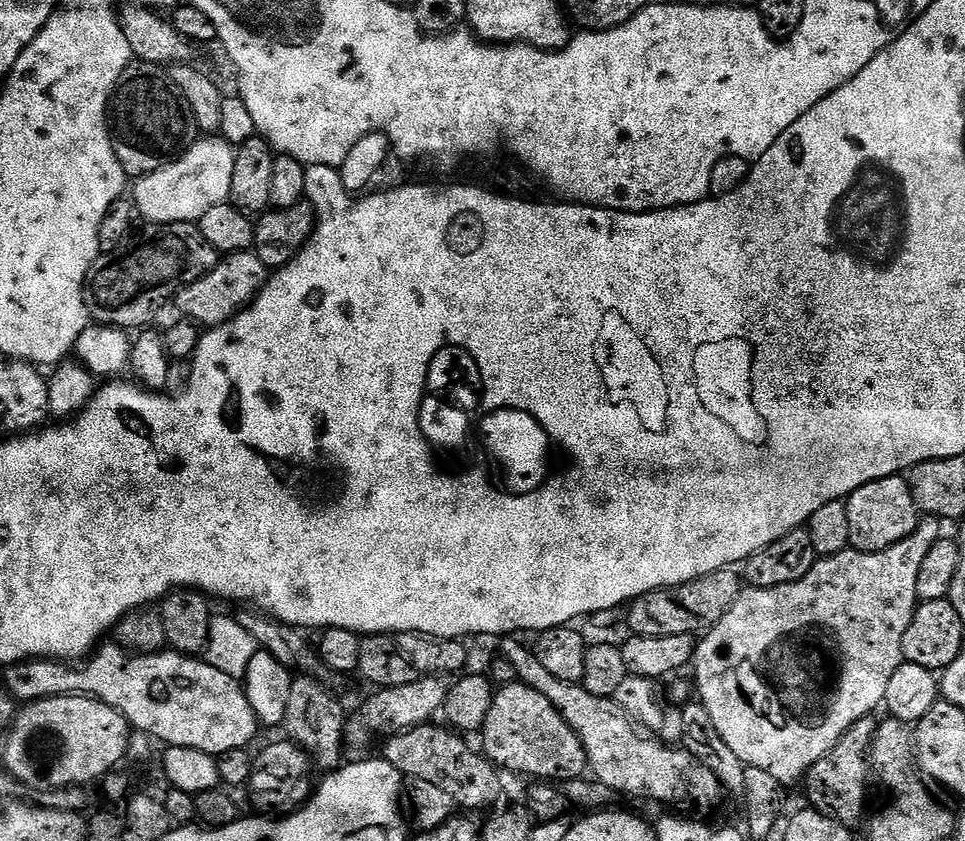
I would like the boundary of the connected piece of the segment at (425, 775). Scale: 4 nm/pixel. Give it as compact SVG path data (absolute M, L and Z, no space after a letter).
M436 722L418 724L385 739L383 759L400 771L404 778L422 778L422 782L431 782L450 794L457 809L469 808L476 812L479 808L488 808L491 804L500 804L503 800L520 800L524 796L525 781L515 772L503 772L487 756L476 752L467 744L463 735L457 734L451 727L439 728Z

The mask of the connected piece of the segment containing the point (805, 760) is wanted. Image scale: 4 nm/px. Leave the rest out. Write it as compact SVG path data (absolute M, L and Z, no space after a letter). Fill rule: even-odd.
M924 518L917 523L916 530L905 540L881 552L857 552L855 548L849 546L843 552L817 559L810 574L806 574L806 578L798 578L798 582L790 582L790 586L745 587L734 602L734 606L726 610L724 617L699 637L690 665L691 671L696 671L694 688L695 691L696 688L700 691L699 703L710 714L714 730L720 735L722 742L726 742L729 753L735 759L737 756L748 768L766 770L766 774L771 774L781 786L796 784L799 780L801 783L807 777L809 770L826 754L830 754L830 750L834 750L836 743L843 738L846 730L850 730L850 726L854 726L854 722L858 722L863 716L873 715L877 711L875 708L878 706L880 708L884 704L886 685L894 675L894 670L898 670L898 666L904 660L902 638L918 607L916 598L918 570L922 567L926 554L930 554L930 546L941 540L940 528L942 528L941 521Z

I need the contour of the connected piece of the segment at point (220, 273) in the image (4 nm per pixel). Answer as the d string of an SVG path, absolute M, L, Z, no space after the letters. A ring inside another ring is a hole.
M255 251L229 252L221 259L210 274L198 278L198 282L190 282L174 301L174 308L185 320L191 320L197 326L211 330L234 319L239 312L243 312L264 289L270 275L269 268L256 256Z

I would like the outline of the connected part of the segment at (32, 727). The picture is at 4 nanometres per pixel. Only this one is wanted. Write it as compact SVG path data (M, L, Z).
M51 696L45 700L33 700L25 703L23 707L17 711L16 719L13 721L11 729L6 737L8 745L4 748L4 764L3 767L11 776L19 783L23 784L25 789L32 788L48 788L47 790L55 790L58 788L78 788L81 786L92 786L97 782L103 781L105 777L113 771L112 768L121 759L122 761L128 755L128 738L130 735L130 725L128 720L118 710L114 710L110 706L106 706L101 700L94 700L91 696Z

